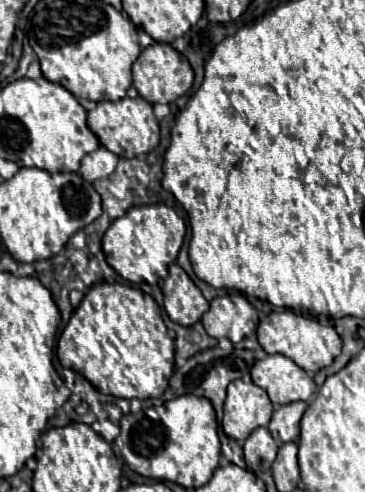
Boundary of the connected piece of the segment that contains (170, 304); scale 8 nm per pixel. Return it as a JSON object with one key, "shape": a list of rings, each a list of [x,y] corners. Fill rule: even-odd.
{"shape":[[[177,264],[169,266],[169,276],[163,284],[163,296],[165,312],[181,326],[193,326],[209,310],[209,302],[203,298],[201,290]]]}

